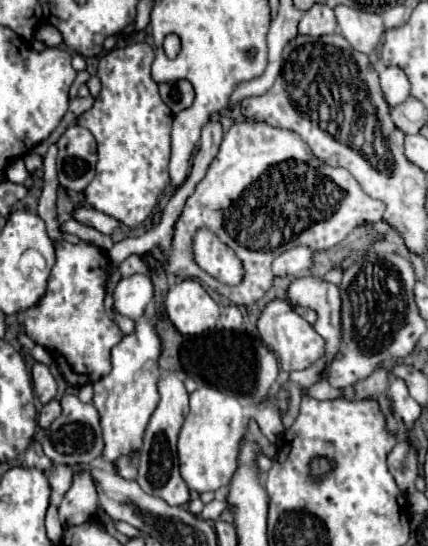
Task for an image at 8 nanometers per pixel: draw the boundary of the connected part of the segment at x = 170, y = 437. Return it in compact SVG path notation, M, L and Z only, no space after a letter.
M164 371L158 381L160 403L150 417L150 423L144 433L144 445L140 449L140 463L138 463L138 485L148 493L164 499L168 505L186 505L190 501L188 485L182 481L178 473L178 455L176 455L176 439L182 427L182 421L188 413L188 391L184 387L182 375L174 371Z

